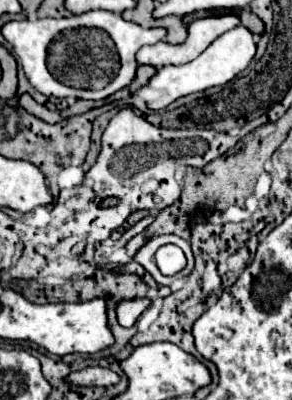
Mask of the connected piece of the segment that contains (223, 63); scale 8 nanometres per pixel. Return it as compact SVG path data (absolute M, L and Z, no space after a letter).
M237 25L231 31L219 35L197 59L193 59L185 65L161 67L157 71L157 75L149 81L149 85L155 89L157 95L147 103L147 107L153 109L153 111L161 111L179 97L185 97L185 95L197 93L197 91L205 91L205 89L211 89L211 87L217 87L217 85L225 85L227 81L237 77L251 63L253 57L255 57L253 35L247 27Z

